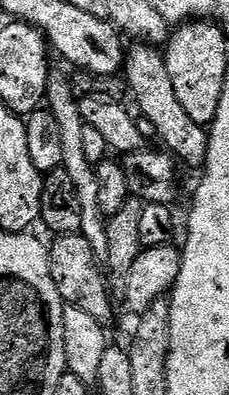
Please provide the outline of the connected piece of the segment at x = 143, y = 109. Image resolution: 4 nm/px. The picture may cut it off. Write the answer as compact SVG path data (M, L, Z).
M129 50L125 55L123 77L128 93L137 101L140 116L151 120L155 126L156 141L161 141L166 151L182 167L206 165L209 156L209 134L206 127L195 124L179 104L175 90L171 88L171 78L167 76L165 55L158 50Z

